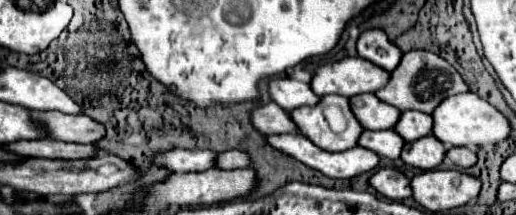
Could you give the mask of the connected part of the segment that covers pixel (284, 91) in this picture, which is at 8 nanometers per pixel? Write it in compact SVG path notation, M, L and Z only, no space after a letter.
M272 78L268 82L268 94L272 102L288 112L300 106L314 106L320 100L308 84L294 78Z

